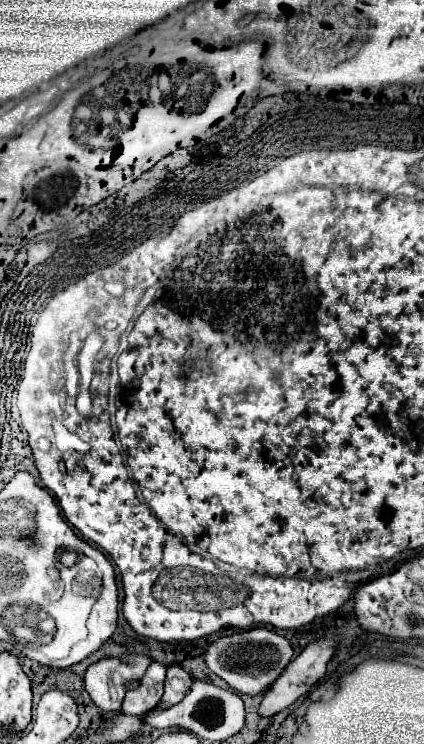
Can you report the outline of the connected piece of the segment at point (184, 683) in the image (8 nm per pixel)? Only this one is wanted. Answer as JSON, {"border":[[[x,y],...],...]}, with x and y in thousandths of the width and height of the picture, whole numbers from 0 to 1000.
{"border":[[[417,892],[394,898],[394,911],[389,911],[389,933],[380,938],[380,944],[366,949],[366,954],[389,954],[408,946],[417,946],[422,941],[432,941],[432,933],[441,933],[446,922],[450,922],[450,909]]]}

